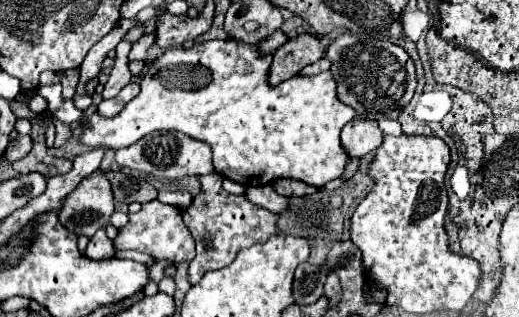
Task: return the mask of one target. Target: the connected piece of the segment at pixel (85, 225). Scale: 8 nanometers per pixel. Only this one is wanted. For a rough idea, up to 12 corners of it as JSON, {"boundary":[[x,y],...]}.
{"boundary":[[102,169],[80,181],[58,211],[60,223],[92,237],[114,213]]}

